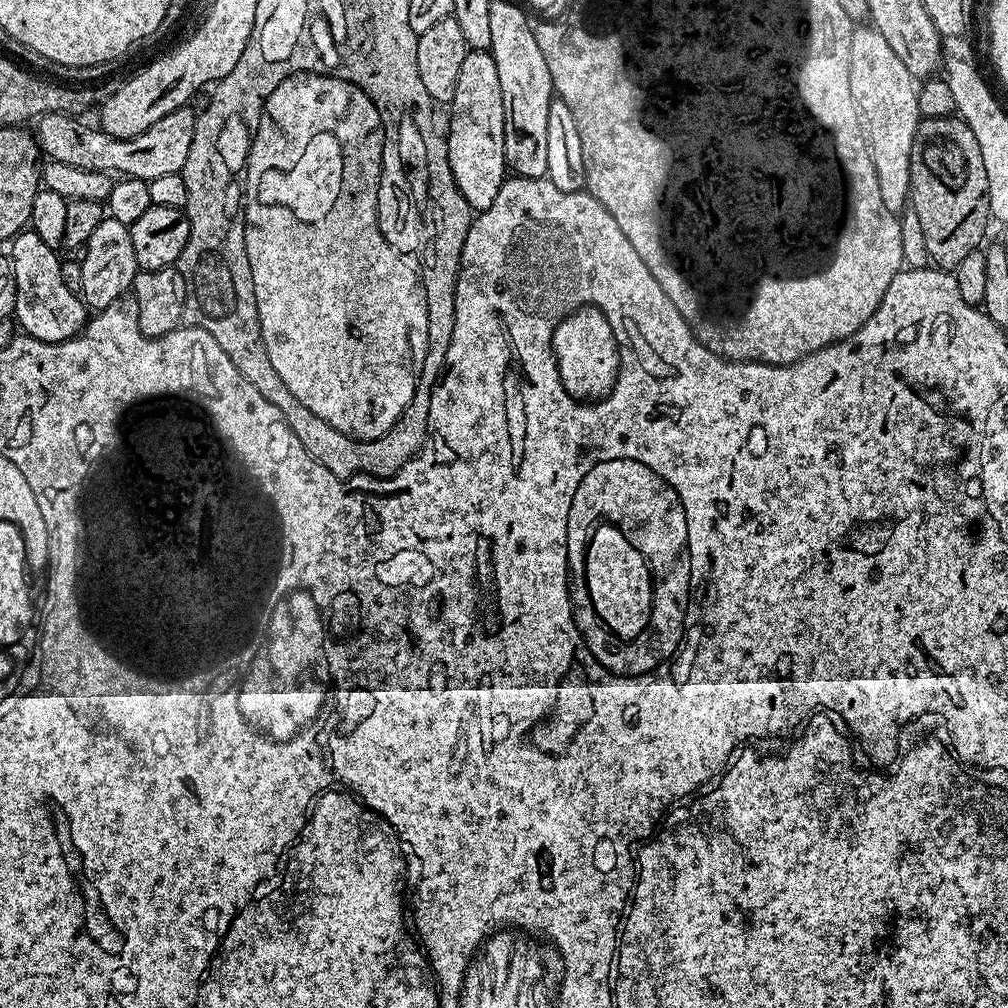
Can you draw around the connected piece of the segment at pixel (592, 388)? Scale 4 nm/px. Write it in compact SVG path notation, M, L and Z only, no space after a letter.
M580 300L580 304L572 304L572 308L552 324L552 332L548 332L548 352L552 352L552 368L556 368L556 384L560 384L564 400L572 400L572 404L579 408L597 408L616 396L620 376L624 376L624 344L620 344L616 324L612 324L612 316L608 316L604 304L596 304L596 300Z

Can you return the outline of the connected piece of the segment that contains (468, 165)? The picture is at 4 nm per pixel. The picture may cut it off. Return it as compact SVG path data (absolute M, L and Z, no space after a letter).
M471 49L462 62L455 82L455 92L449 105L450 120L446 145L448 165L454 174L454 182L466 198L466 202L477 213L485 212L498 198L498 190L506 182L504 163L505 103L502 100L502 86L498 68L493 56L485 49Z

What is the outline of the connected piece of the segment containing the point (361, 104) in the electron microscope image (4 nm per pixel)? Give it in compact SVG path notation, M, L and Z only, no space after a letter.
M298 72L288 75L274 88L265 102L260 121L264 128L260 128L260 140L256 140L256 152L252 152L252 188L245 193L244 211L244 217L248 219L248 274L260 344L265 347L265 355L269 355L270 362L274 362L274 370L281 375L284 389L288 389L300 407L351 444L376 444L376 441L384 440L396 425L403 423L408 408L415 403L422 383L422 366L426 366L430 334L421 273L415 267L412 269L407 264L409 261L396 252L380 233L377 210L382 189L380 174L385 130L379 112L367 93L346 79L327 73Z

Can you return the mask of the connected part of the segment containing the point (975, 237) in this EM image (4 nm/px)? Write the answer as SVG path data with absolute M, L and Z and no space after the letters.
M955 115L921 119L912 147L910 170L910 211L918 214L922 235L926 238L928 259L941 270L954 270L958 262L966 258L966 254L977 251L985 243L984 235L988 232L991 217L987 172L978 141L970 126L966 126L966 122Z

